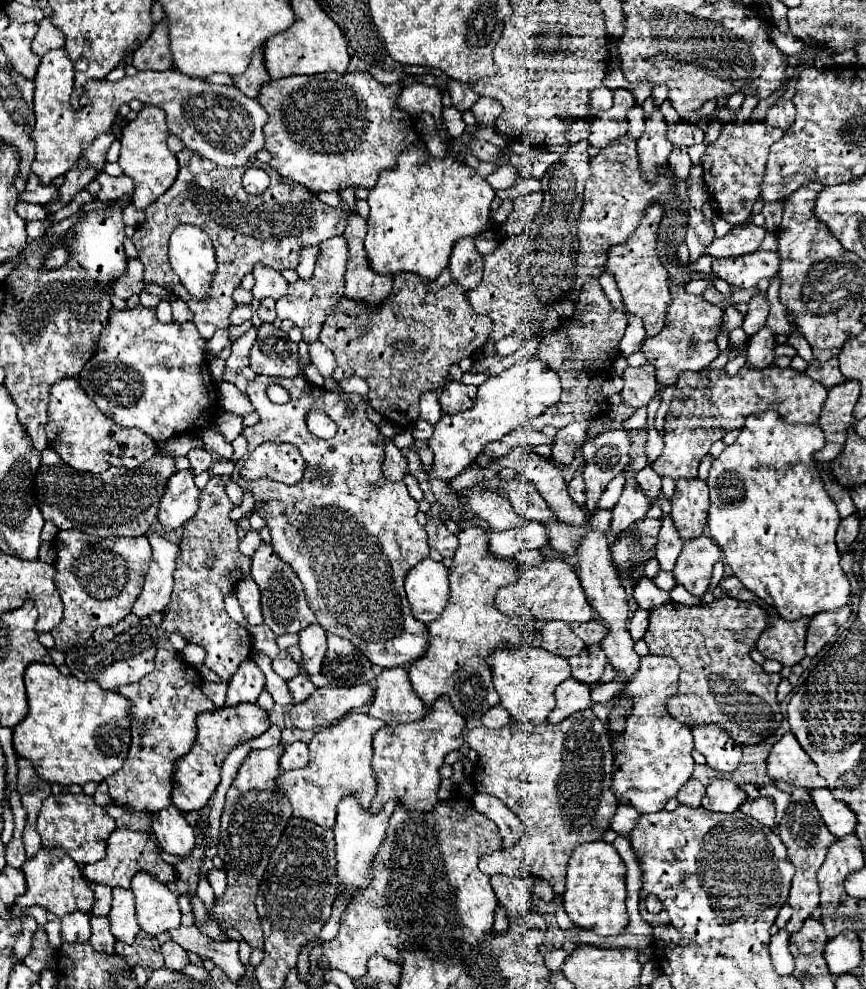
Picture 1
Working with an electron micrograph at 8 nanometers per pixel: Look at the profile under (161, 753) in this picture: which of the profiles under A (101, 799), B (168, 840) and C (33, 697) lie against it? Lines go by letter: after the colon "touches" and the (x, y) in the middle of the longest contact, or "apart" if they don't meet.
A: touches (108, 791)
B: touches (161, 808)
C: touches (130, 732)

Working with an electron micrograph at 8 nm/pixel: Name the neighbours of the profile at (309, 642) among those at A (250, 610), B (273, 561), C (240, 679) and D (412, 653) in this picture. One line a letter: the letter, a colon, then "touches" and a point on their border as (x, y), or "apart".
A: apart
B: touches (305, 626)
C: apart
D: touches (322, 627)

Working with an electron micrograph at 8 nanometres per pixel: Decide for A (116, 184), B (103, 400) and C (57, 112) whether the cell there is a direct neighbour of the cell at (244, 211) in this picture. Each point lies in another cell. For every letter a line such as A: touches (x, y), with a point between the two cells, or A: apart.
A: apart
B: touches (198, 331)
C: touches (215, 162)

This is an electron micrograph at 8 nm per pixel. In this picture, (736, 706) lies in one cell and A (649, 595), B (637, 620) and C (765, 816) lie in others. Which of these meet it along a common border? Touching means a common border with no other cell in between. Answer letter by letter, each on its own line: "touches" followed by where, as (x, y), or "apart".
A: touches (658, 607)
B: touches (648, 623)
C: apart

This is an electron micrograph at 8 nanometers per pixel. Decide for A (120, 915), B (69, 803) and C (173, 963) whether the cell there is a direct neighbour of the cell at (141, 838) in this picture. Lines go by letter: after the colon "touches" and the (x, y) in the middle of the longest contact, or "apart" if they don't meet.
A: touches (121, 887)
B: touches (105, 850)
C: apart

